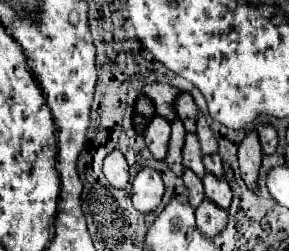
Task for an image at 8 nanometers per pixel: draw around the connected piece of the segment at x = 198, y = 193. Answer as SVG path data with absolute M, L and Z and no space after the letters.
M186 169L182 179L184 179L184 183L188 187L188 193L190 193L190 205L198 207L202 203L202 199L204 199L204 187L202 187L200 177L196 177L190 169Z

